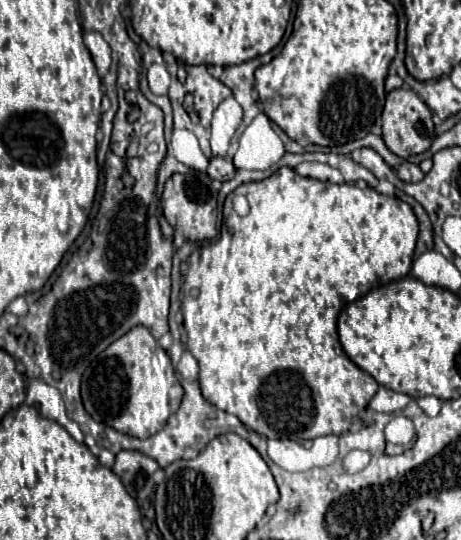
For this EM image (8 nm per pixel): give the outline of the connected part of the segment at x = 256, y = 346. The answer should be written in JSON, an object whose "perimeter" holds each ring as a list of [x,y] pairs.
{"perimeter":[[[281,167],[271,177],[263,181],[251,181],[243,183],[235,189],[235,193],[241,193],[249,199],[249,215],[239,217],[229,209],[229,203],[225,205],[225,223],[221,227],[221,237],[215,243],[209,243],[195,249],[187,261],[187,273],[182,294],[181,309],[183,313],[183,331],[186,334],[186,346],[193,353],[193,357],[199,363],[199,385],[201,393],[207,401],[211,401],[217,409],[227,411],[231,415],[237,415],[241,423],[245,423],[249,429],[257,431],[259,435],[267,439],[293,439],[293,441],[305,441],[315,439],[321,435],[341,435],[349,431],[353,425],[353,419],[367,407],[371,397],[377,393],[379,383],[359,369],[341,349],[339,337],[337,337],[337,317],[339,313],[351,305],[357,297],[363,297],[363,293],[369,293],[373,285],[387,285],[387,281],[395,281],[399,277],[409,275],[413,251],[419,235],[419,221],[413,213],[413,209],[397,199],[377,193],[375,189],[361,189],[357,185],[335,185],[329,181],[319,181],[311,177],[299,177],[295,169]]]}

